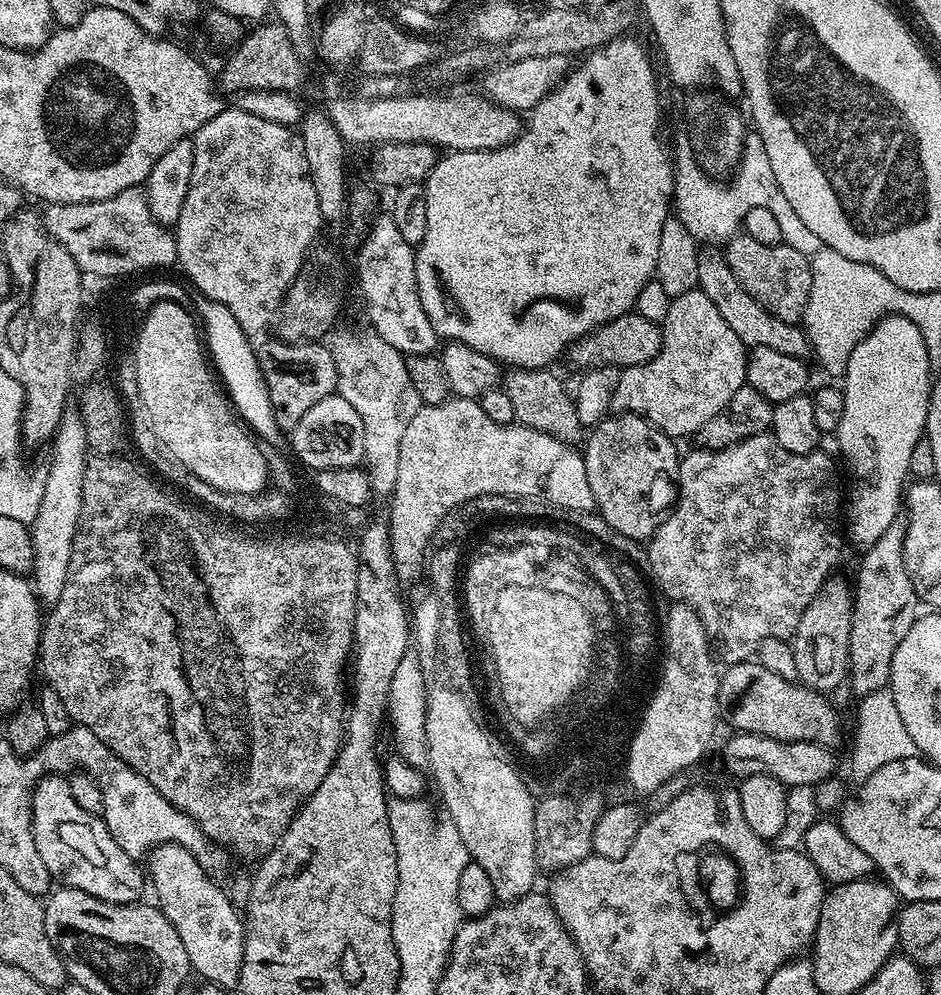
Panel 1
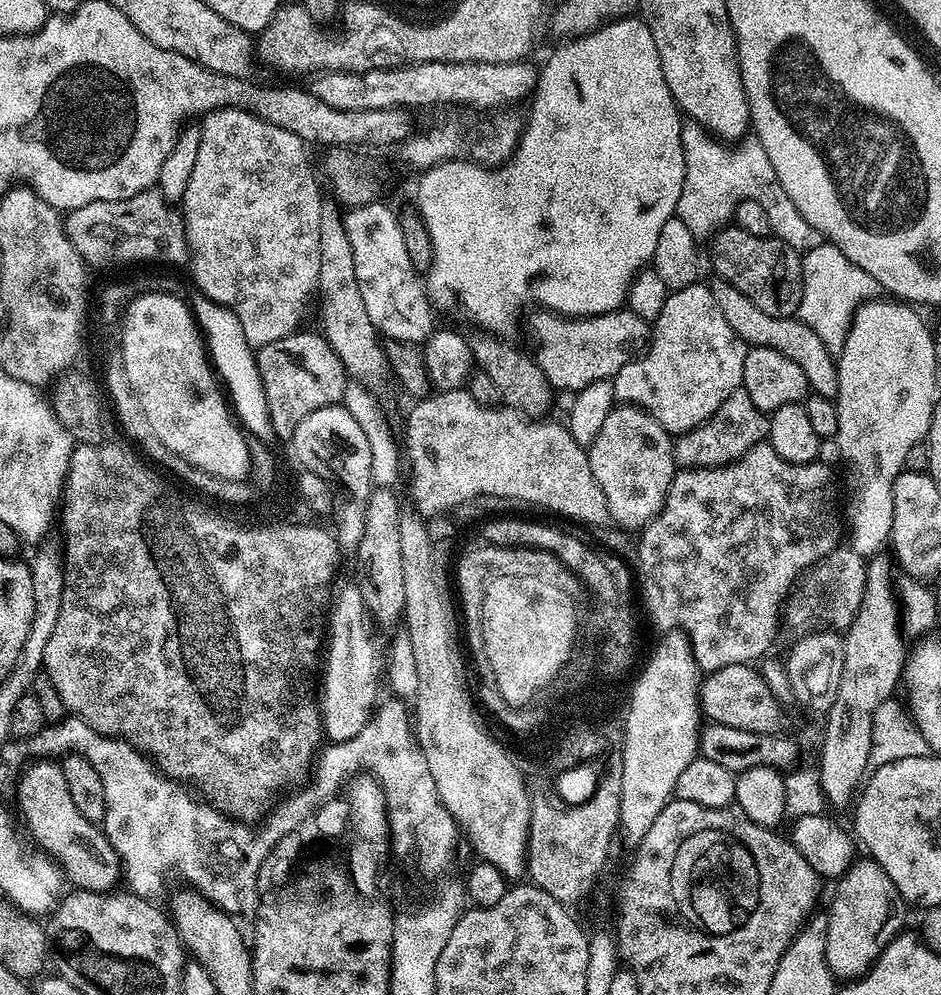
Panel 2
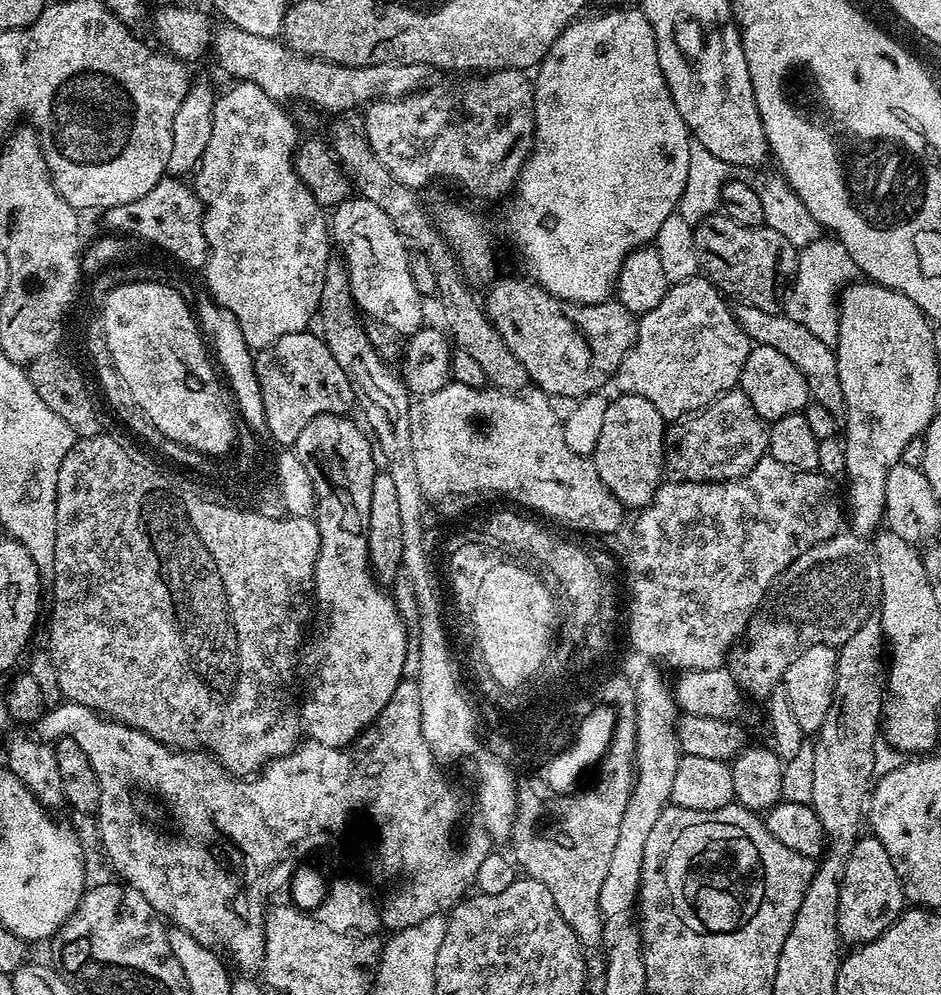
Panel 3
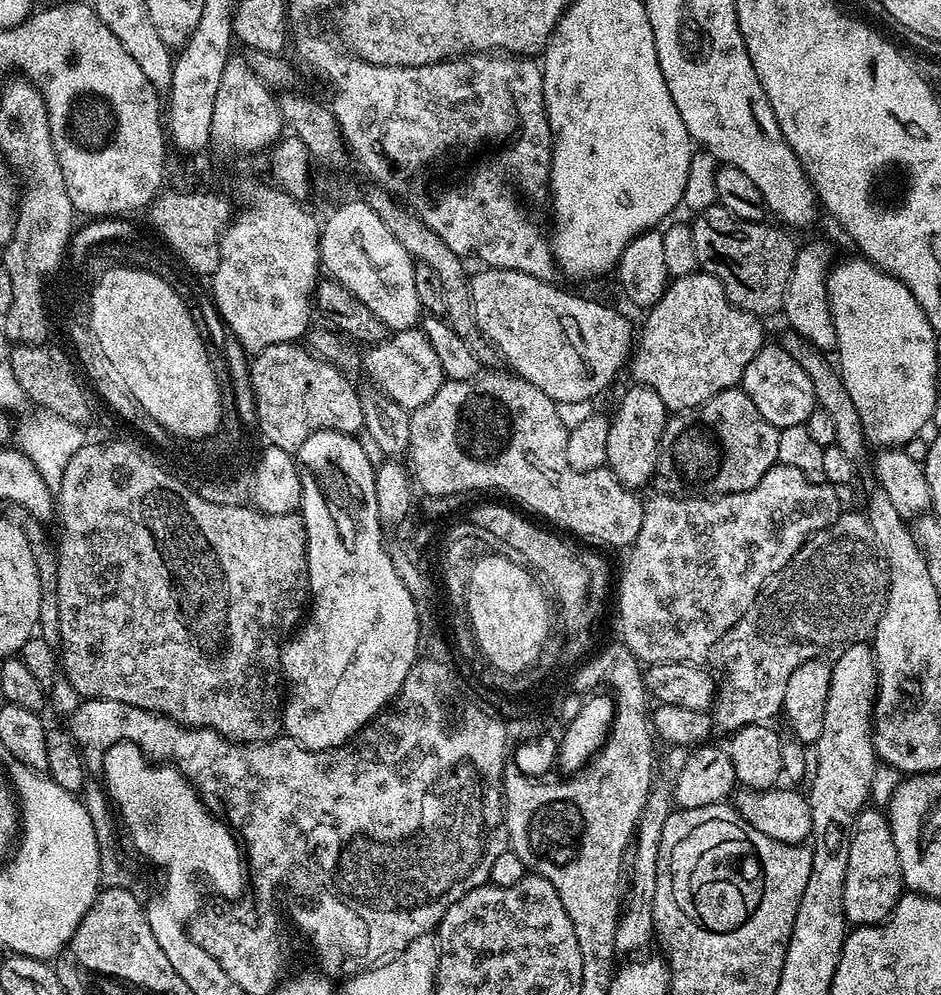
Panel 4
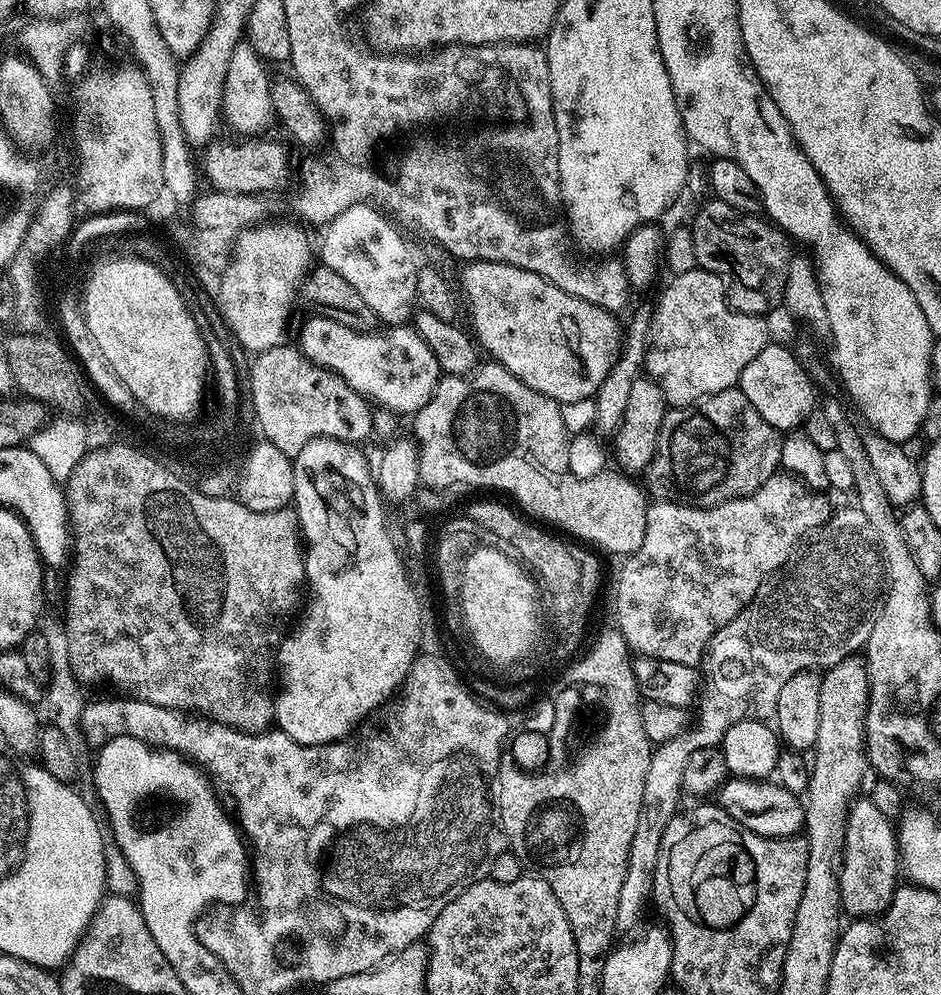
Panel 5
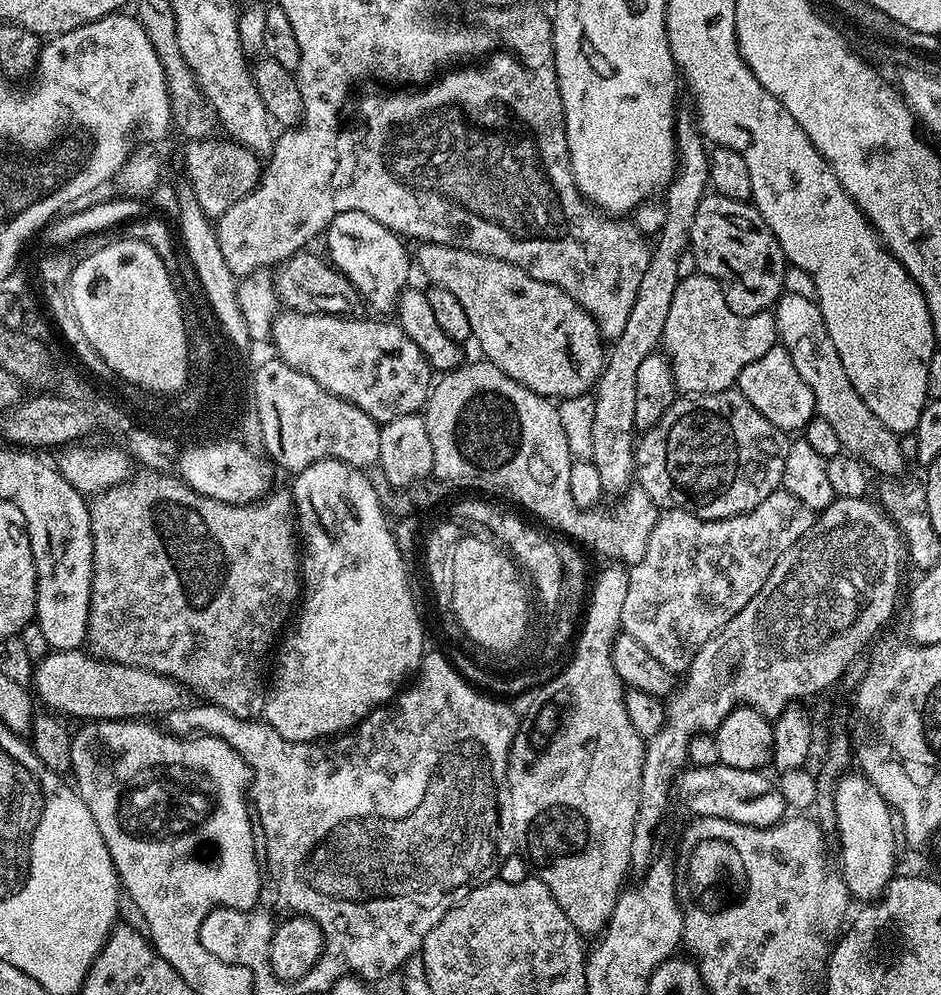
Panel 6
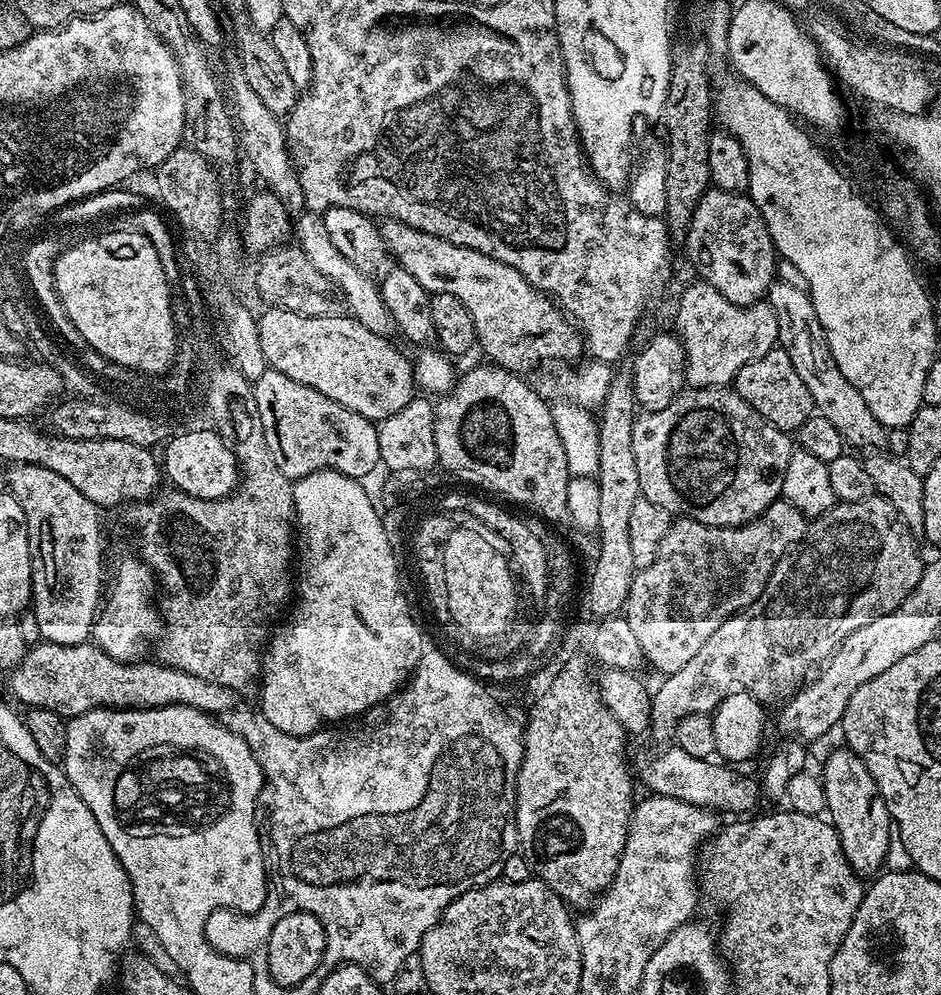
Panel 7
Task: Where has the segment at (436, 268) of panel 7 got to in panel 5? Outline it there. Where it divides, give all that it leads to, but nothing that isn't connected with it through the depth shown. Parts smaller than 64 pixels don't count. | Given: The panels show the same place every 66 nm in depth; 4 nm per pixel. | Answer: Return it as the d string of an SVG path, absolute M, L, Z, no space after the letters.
M474 260L461 268L464 269L460 272L458 288L466 301L467 315L468 312L472 315L471 331L479 347L483 351L485 348L495 363L510 370L510 374L530 386L530 390L538 390L538 394L546 394L546 398L557 400L562 406L566 402L595 397L602 382L606 382L606 374L610 374L614 362L620 357L622 324L616 321L619 319L613 313L582 298L574 298L566 294L566 290L554 286L554 282L518 266Z

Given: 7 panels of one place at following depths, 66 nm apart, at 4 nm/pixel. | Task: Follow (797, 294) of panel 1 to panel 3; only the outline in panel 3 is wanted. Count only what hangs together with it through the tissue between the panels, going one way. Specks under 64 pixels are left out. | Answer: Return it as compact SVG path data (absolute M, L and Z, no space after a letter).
M723 214L708 216L695 225L695 239L699 267L725 297L758 310L780 312L782 301L796 274L798 250L767 226L742 226Z

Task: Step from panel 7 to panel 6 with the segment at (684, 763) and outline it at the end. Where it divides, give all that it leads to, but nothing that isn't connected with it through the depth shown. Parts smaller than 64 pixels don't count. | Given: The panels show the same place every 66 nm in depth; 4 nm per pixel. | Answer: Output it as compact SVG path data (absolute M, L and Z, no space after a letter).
M721 763L705 768L688 766L676 777L674 788L678 793L679 803L681 800L693 812L691 814L693 817L709 816L710 818L722 818L730 822L754 826L755 828L769 828L777 824L778 821L785 819L789 806L782 798L780 791L774 787L773 781L771 784L763 776L764 774L760 770L738 770L734 766L726 766Z

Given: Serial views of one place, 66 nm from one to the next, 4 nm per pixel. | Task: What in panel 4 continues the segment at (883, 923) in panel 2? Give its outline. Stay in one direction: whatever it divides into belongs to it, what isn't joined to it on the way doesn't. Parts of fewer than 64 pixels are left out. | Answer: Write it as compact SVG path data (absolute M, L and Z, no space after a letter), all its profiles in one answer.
M865 807L856 815L856 827L850 842L850 859L846 861L846 890L844 891L844 916L849 925L882 924L900 901L905 891L904 875L898 862L887 815Z

